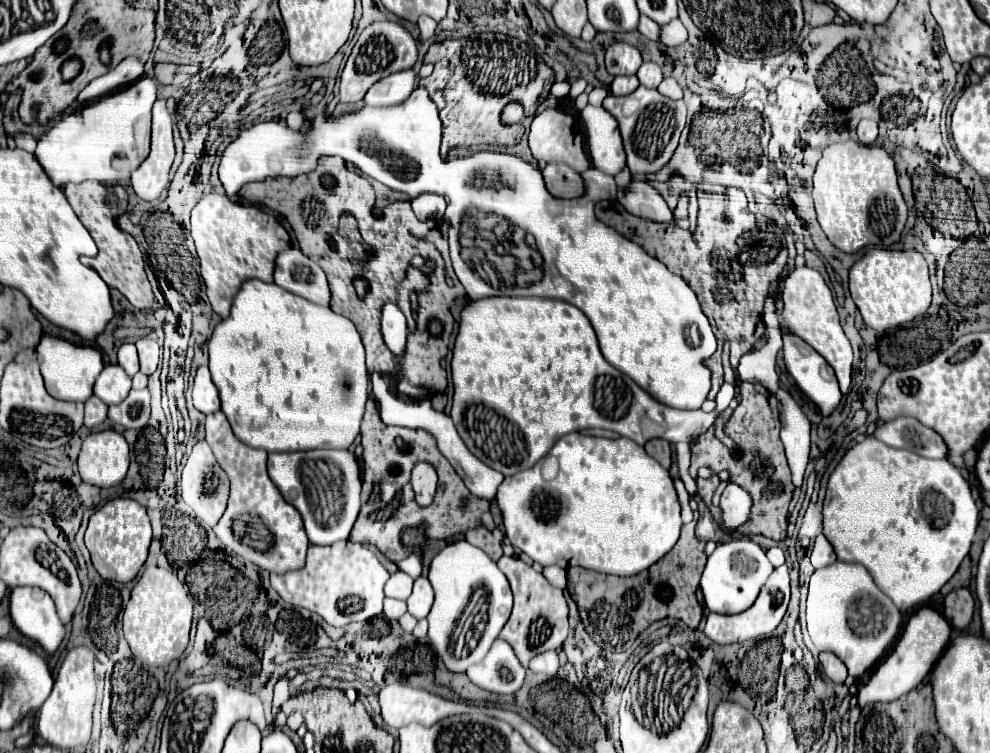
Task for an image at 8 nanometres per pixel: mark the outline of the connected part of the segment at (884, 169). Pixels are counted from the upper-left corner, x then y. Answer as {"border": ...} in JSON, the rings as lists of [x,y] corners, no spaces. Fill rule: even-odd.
{"border":[[[858,141],[834,143],[824,149],[824,155],[818,161],[818,167],[814,173],[814,203],[816,203],[818,223],[822,231],[826,233],[830,243],[844,253],[858,253],[868,245],[882,245],[888,249],[890,245],[900,241],[900,233],[908,217],[904,197],[898,189],[892,157],[882,147],[862,145]]]}

